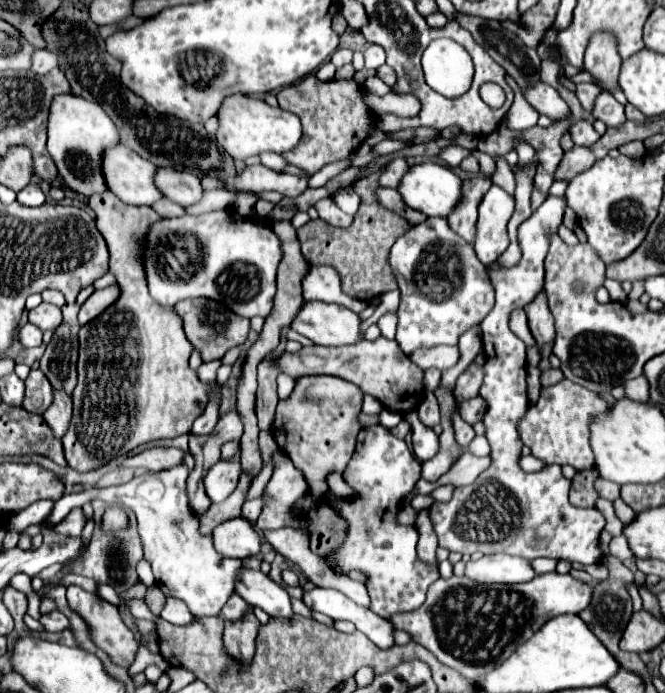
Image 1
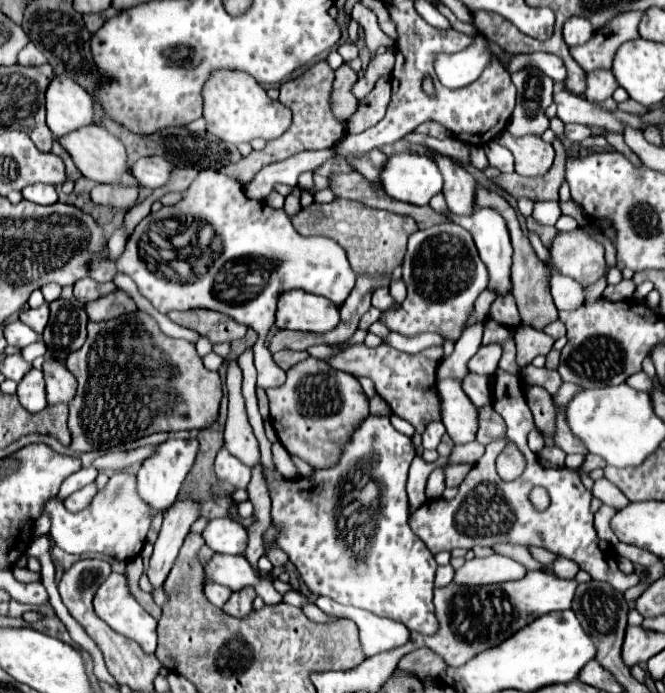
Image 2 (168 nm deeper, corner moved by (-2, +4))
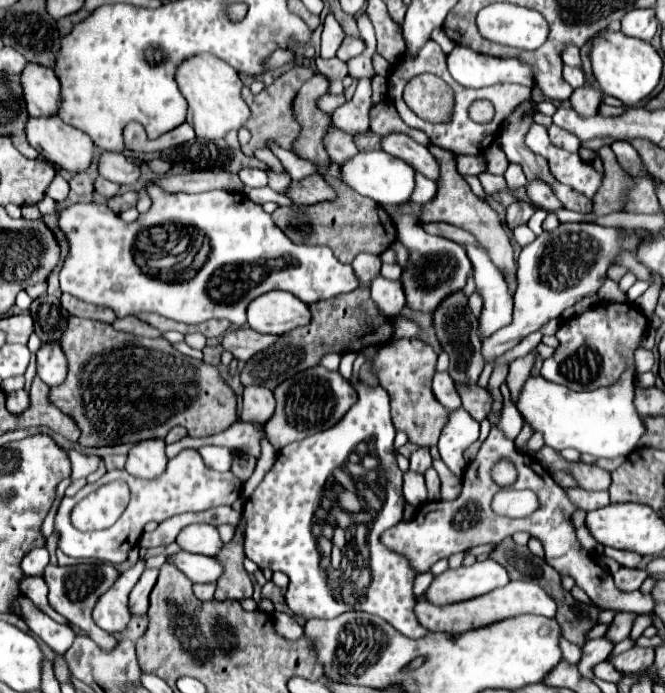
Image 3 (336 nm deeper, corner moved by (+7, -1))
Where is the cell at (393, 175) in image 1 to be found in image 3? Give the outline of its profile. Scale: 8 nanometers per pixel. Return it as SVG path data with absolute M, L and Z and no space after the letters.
M335 126L329 128L327 136L325 136L325 148L329 150L329 156L331 160L335 160L337 164L341 162L347 162L349 158L353 158L353 154L357 154L357 146L353 142L353 138L341 130L337 130Z

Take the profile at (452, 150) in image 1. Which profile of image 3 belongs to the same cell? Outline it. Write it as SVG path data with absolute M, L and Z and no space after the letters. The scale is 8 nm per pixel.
M483 172L477 178L479 178L479 182L481 182L481 186L487 194L495 194L499 188L505 188L505 178L503 176L493 176L489 172Z

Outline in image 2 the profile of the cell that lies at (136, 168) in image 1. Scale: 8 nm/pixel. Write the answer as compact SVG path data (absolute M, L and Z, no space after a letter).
M98 125L80 127L80 129L60 137L58 143L66 153L70 153L74 165L80 169L80 173L84 177L88 177L96 183L124 183L124 185L138 187L138 183L134 183L134 177L130 177L130 167L126 161L124 145L112 133L108 133L104 127L98 127Z

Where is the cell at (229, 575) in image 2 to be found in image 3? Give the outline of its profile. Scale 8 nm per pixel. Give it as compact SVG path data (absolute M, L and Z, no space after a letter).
M179 552L175 556L169 556L167 560L173 562L181 572L185 572L191 578L191 582L215 584L217 578L221 578L223 574L221 562L217 562L217 558L211 558L211 556Z

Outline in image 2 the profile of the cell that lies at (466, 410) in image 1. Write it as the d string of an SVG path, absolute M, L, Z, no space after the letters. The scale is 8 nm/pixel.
M468 373L462 381L462 389L476 407L482 407L482 405L492 403L492 383L494 379L488 375Z

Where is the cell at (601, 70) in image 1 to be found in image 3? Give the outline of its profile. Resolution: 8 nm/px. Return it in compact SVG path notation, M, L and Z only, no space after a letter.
M581 86L581 88L575 88L569 102L571 102L573 110L577 110L581 116L593 116L593 114L597 114L597 108L601 102L601 92L591 86Z

